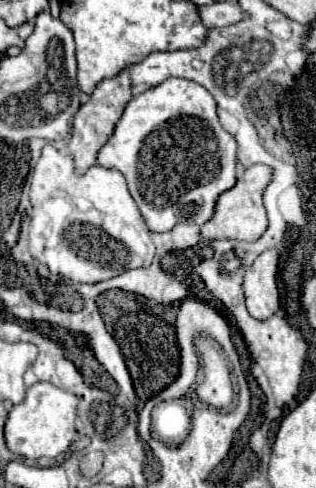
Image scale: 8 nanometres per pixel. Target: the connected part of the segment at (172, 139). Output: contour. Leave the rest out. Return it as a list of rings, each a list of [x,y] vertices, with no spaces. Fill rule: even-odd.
[[[170,77],[162,85],[136,95],[128,103],[112,137],[98,153],[98,165],[116,169],[126,177],[130,195],[138,203],[138,209],[150,231],[170,231],[176,223],[184,221],[204,225],[214,215],[214,205],[220,193],[232,189],[236,183],[236,139],[222,129],[216,115],[216,101],[206,89],[202,89],[202,85],[180,77]],[[180,151],[180,157],[182,161],[186,159],[186,165],[180,165],[180,161],[174,165],[164,165],[172,155]]]

